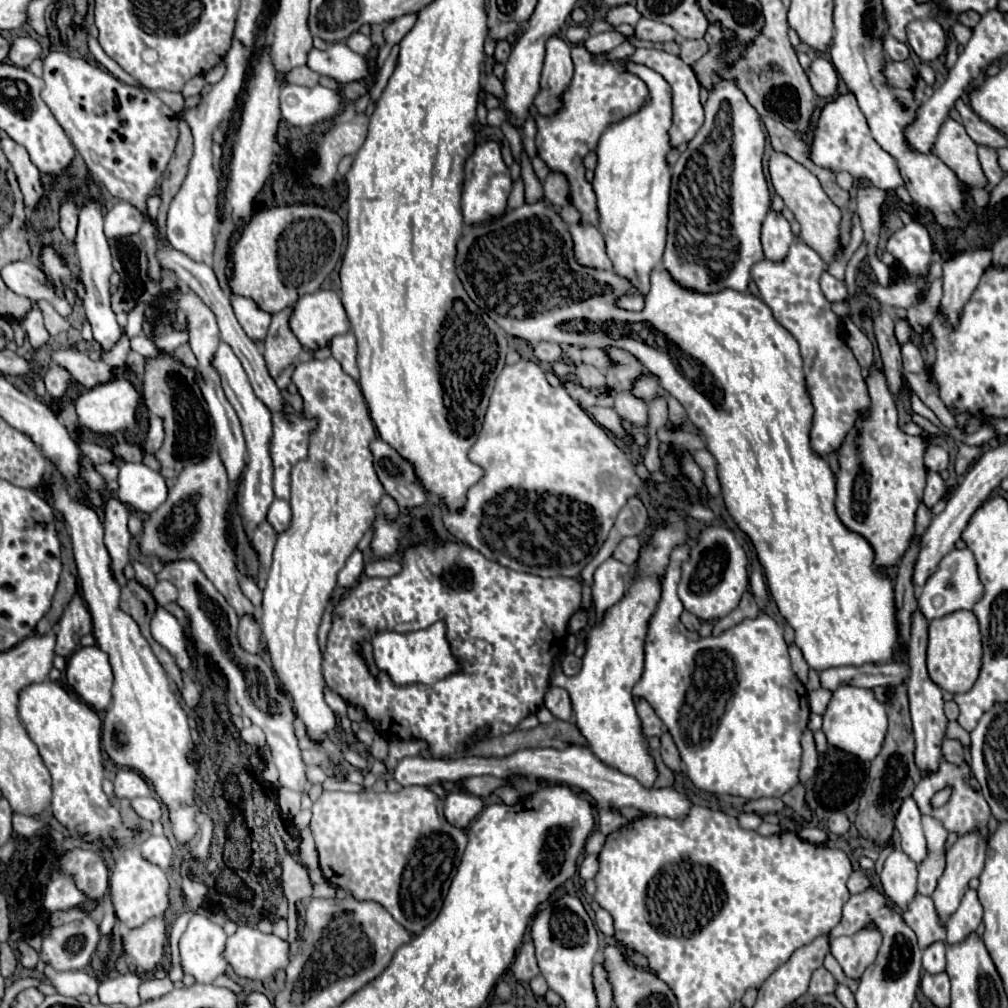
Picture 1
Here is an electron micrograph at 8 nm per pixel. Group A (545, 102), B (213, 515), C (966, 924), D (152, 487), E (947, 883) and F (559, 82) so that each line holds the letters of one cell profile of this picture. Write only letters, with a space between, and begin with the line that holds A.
A F
B
C
D
E

